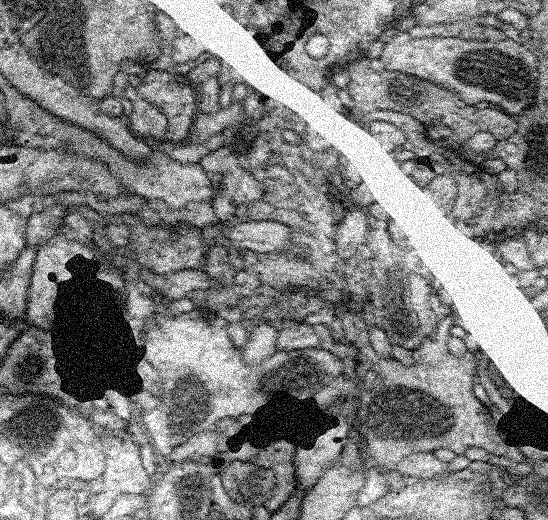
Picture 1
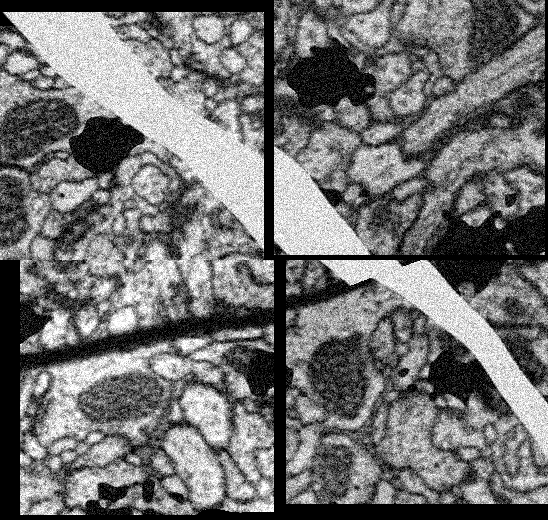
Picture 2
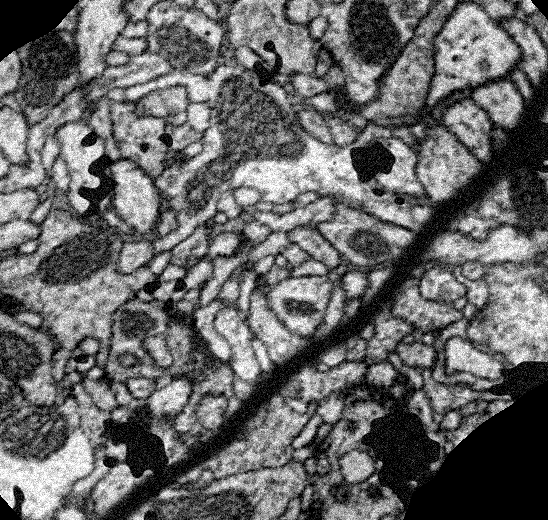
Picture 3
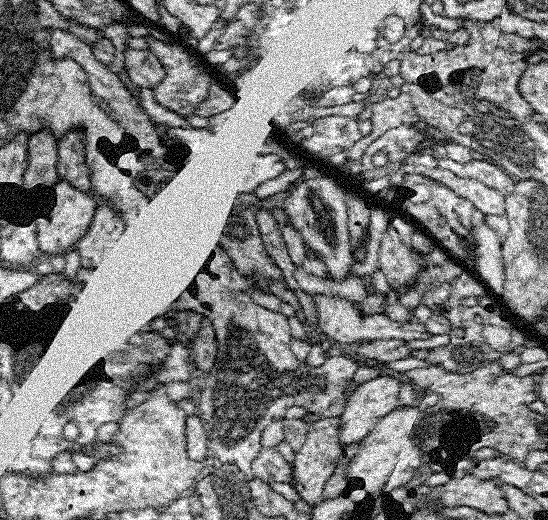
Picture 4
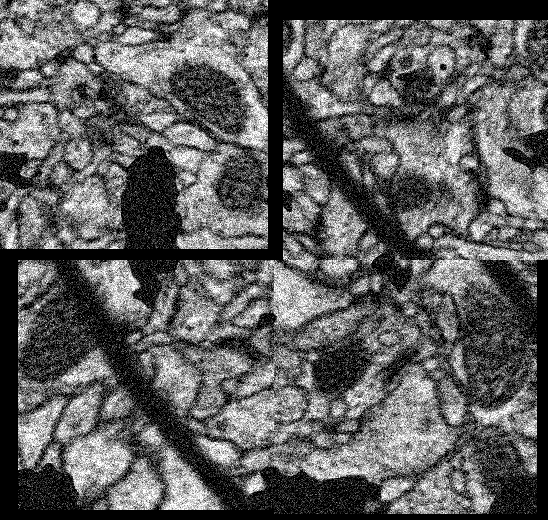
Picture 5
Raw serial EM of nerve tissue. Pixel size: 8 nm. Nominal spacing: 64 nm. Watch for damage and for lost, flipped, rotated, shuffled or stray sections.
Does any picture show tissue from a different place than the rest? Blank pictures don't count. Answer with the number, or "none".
none

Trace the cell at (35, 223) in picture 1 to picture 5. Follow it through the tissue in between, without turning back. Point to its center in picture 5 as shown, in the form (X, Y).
(76, 422)

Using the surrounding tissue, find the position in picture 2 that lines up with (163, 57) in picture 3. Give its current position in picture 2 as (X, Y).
(315, 477)

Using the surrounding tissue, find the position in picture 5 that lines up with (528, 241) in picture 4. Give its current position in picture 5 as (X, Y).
(213, 189)

